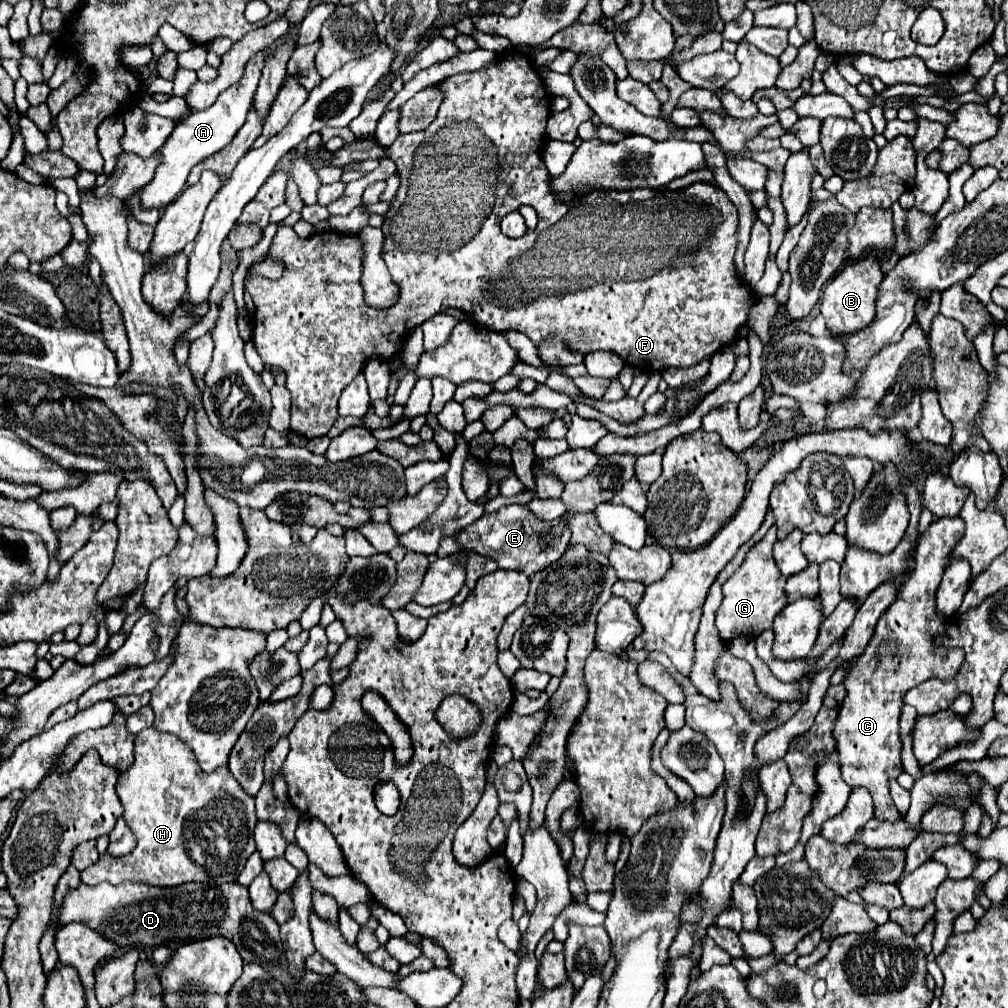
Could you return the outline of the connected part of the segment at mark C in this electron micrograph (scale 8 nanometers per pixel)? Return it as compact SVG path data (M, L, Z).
M960 516L938 518L930 524L930 530L926 530L922 542L916 548L914 570L908 574L892 606L878 620L874 636L870 638L864 654L842 664L842 668L848 670L842 682L846 686L846 698L840 706L840 716L832 730L838 744L840 770L848 786L864 786L870 790L874 798L874 818L878 820L898 822L898 818L902 818L888 792L888 778L896 778L902 772L898 740L902 696L906 690L928 678L954 678L964 662L965 653L962 649L934 646L932 634L946 630L946 618L942 618L936 608L938 586L928 586L940 584L944 568L950 562L952 550L962 540L962 534L964 520Z

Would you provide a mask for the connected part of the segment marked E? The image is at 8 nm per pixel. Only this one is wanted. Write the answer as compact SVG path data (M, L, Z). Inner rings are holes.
M512 504L500 508L498 512L484 514L470 526L462 528L454 538L462 548L496 560L504 570L518 570L526 576L532 576L538 570L554 564L564 554L564 550L568 548L570 532L566 528L566 522L542 522L526 506Z

